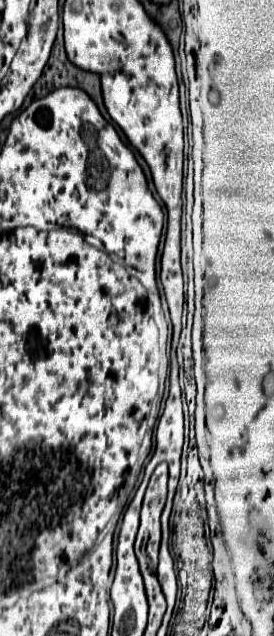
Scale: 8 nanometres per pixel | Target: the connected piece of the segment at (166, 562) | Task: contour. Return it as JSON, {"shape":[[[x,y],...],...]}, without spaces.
{"shape":[[[164,539],[162,547],[160,547],[160,561],[158,561],[158,581],[162,585],[164,597],[168,601],[168,615],[174,609],[174,601],[176,601],[176,591],[178,591],[178,581],[176,581],[176,571],[174,571],[174,563],[170,557],[170,549],[168,549],[168,539]]]}

